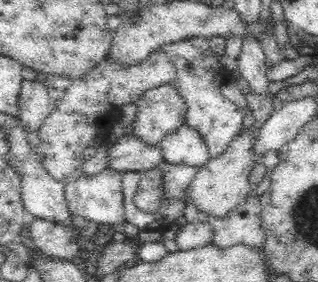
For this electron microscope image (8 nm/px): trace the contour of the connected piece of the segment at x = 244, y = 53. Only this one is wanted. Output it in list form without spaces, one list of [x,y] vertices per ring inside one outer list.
[[[246,33],[242,38],[242,48],[238,57],[239,71],[250,86],[250,91],[266,97],[269,80],[266,76],[268,67],[263,62],[265,58],[259,39],[253,33]]]

